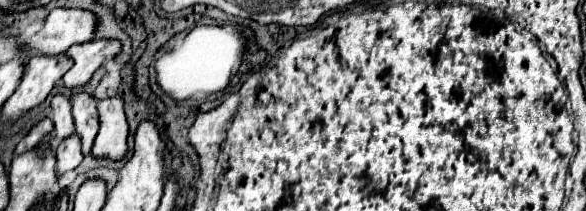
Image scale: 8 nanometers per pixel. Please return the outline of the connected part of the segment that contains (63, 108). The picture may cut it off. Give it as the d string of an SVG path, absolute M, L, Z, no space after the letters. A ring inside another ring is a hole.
M55 95L51 101L51 119L55 123L55 141L63 141L65 137L69 137L71 133L75 133L73 129L73 117L71 117L71 101L65 95Z

